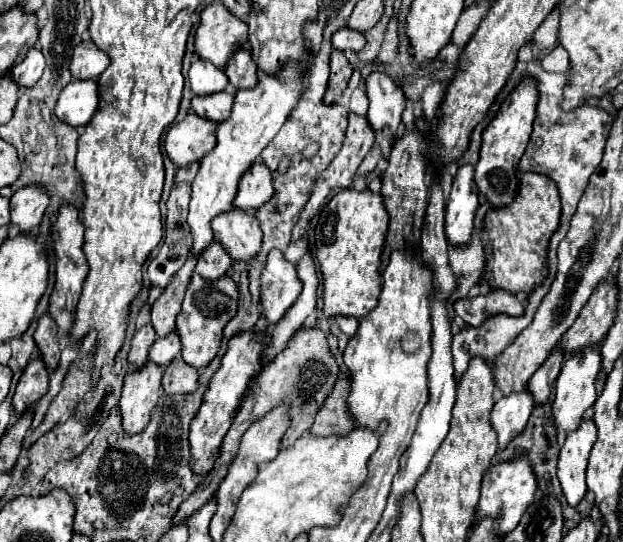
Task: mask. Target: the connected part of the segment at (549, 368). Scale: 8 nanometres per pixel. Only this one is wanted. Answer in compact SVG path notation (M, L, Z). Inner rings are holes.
M559 346L551 352L551 356L547 358L547 362L543 362L543 366L533 374L533 378L529 380L529 392L533 396L535 406L541 406L547 402L547 398L551 396L551 384L555 382L555 378L559 376L561 370L561 362L563 362L565 354L559 350Z

